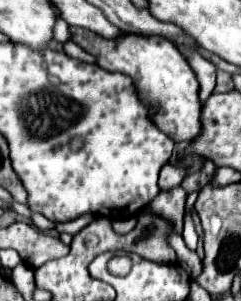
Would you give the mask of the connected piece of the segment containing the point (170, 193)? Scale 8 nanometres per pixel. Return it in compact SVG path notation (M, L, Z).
M175 186L175 188L159 192L159 196L151 202L151 206L155 206L155 210L163 210L163 214L167 214L167 218L175 218L175 232L177 234L181 234L181 230L183 230L185 200L187 200L185 188Z

